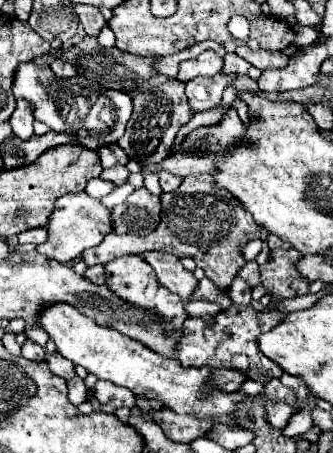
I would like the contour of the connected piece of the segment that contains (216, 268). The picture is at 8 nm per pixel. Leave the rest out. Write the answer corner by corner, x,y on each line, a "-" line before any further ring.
209,174
187,176
177,190
161,194
161,204
163,204
161,224
155,232
147,236
107,234
107,238
99,246
83,252
83,262
87,266
95,266
95,264
107,264
119,256
159,250
175,254
177,258
183,256
193,258
195,264
205,270
207,278
211,278
221,288
229,288
235,274
245,264
241,256
241,246
251,240
257,240
261,234
253,216
247,214
241,202
237,202
237,198
233,198
227,190
217,188

